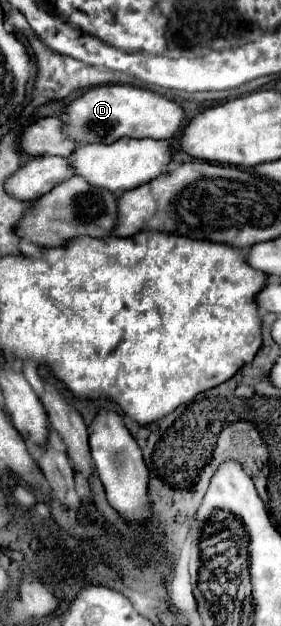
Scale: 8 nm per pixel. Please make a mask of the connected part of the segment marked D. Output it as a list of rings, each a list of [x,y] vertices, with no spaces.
[[[100,85],[72,101],[66,109],[64,121],[68,121],[70,137],[84,143],[112,143],[120,137],[170,139],[182,131],[186,111],[176,101],[150,89],[134,85]]]

